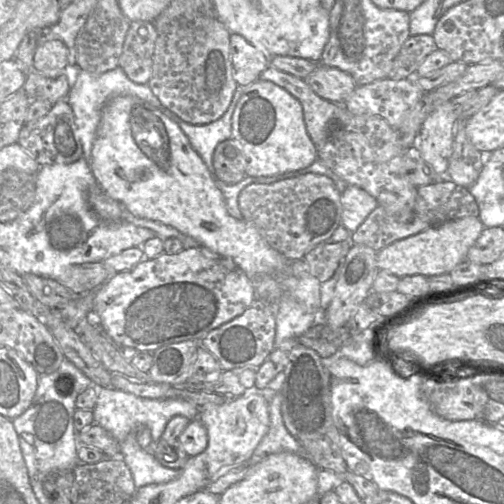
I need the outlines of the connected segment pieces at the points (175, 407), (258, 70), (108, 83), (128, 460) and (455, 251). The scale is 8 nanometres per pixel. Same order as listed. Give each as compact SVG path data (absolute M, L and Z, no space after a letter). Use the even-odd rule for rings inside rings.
M113 387L97 388L97 402L93 408L94 423L104 428L119 443L130 432L136 432L139 426L147 426L151 431L152 441L157 442L164 434L168 422L175 416L181 415L188 419L199 419L200 410L193 404L177 398L150 399L117 390Z
M238 34L230 35L230 53L233 78L240 86L246 87L252 84L270 65L271 57Z
M120 66L102 74L92 74L84 70L80 70L78 67L72 68L75 72L74 74L70 74L71 88L66 100L74 113L77 133L83 149L82 157L86 159L90 165L92 147L96 138L97 128L101 120L102 110L106 103L114 97L127 95L136 96L159 109L169 119L178 124L179 117L160 102L160 100L151 91L148 84L134 83L127 77Z
M139 443L128 455L125 451L119 457L130 469L137 489L149 484L167 483L179 476L179 470L161 465L148 449L143 449Z
M465 217L432 226L379 250L377 267L379 270L386 270L400 278L412 275L429 277L449 273L467 259L469 249L477 241L484 228L478 217Z

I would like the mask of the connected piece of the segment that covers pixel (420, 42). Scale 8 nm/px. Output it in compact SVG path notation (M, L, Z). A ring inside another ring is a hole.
M420 34L410 36L394 59L387 78L400 80L415 77L420 64L436 48L432 35Z

